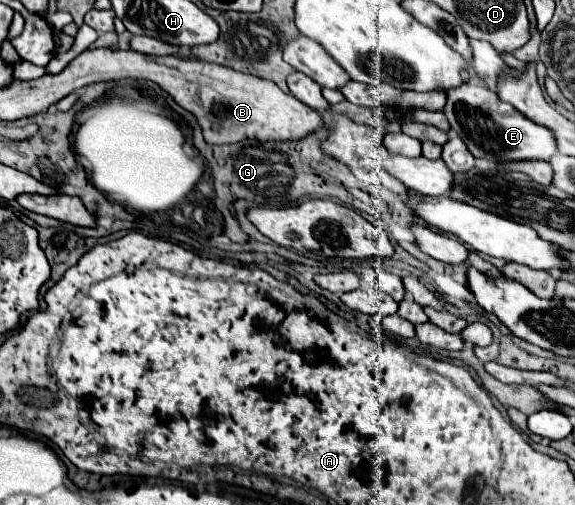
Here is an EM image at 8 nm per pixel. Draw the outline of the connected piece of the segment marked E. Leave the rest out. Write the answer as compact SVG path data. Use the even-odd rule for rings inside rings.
M467 83L447 91L447 105L443 111L451 123L451 129L467 143L473 157L487 159L491 163L517 163L517 161L549 161L557 151L555 135L519 113L513 105L501 101L493 91L483 85Z

